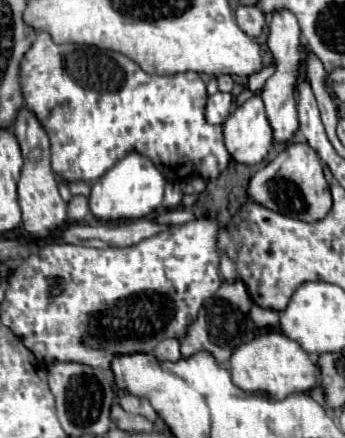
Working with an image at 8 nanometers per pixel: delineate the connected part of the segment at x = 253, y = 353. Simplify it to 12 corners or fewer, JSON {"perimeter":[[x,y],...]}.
{"perimeter":[[275,331],[236,347],[230,375],[274,399],[308,391],[318,367]]}

